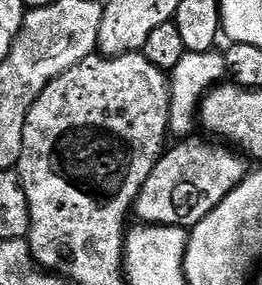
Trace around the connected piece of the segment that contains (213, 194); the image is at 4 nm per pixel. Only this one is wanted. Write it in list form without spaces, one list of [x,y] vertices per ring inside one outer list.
[[[197,136],[178,142],[181,142],[178,146],[170,145],[162,153],[139,192],[135,214],[141,217],[138,219],[142,223],[150,226],[195,227],[245,179],[246,159],[236,149],[225,144],[208,146],[200,142]]]

